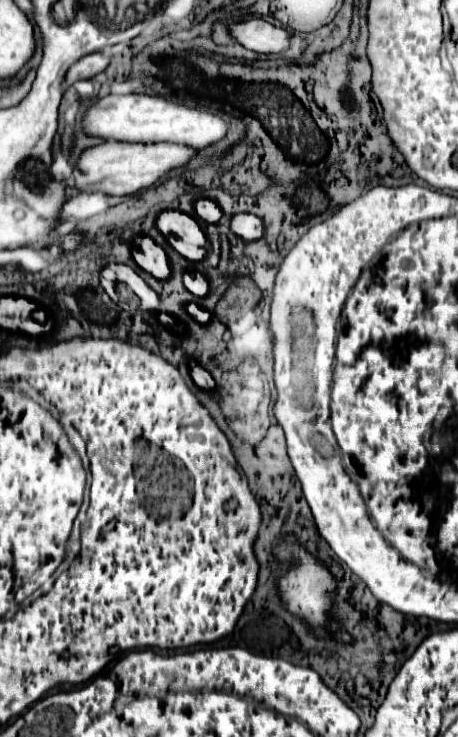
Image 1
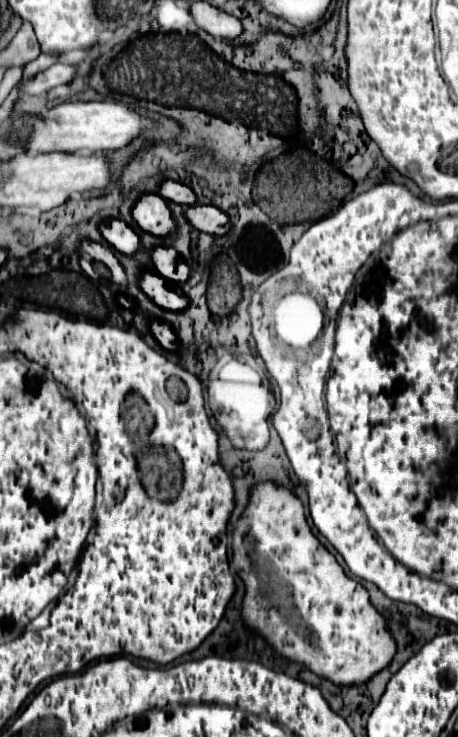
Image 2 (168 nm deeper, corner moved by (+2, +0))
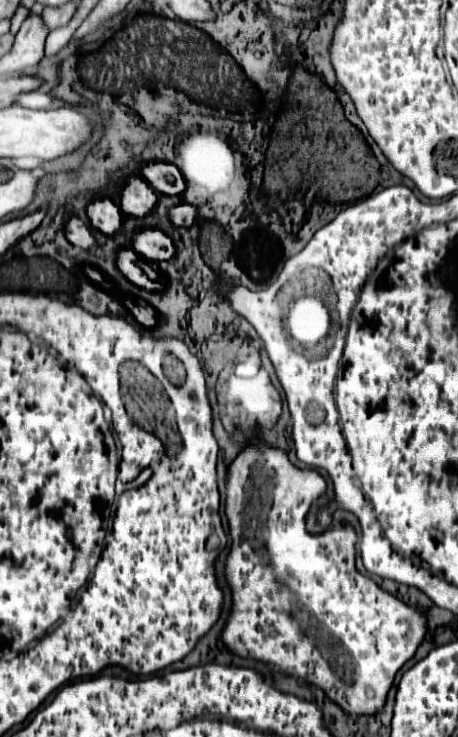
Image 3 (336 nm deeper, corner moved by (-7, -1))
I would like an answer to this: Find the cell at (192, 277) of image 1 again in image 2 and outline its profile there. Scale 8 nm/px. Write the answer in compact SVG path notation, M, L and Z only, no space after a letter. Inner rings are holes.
M159 246L159 248L155 248L151 252L151 258L153 258L153 264L155 264L157 272L163 278L179 282L179 284L189 280L191 268L189 268L185 258L175 248L171 248L171 246Z

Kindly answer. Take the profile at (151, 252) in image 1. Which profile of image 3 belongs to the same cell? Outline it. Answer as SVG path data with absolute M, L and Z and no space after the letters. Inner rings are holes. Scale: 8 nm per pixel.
M96 197L86 205L86 217L90 225L106 235L120 231L120 207L108 197Z

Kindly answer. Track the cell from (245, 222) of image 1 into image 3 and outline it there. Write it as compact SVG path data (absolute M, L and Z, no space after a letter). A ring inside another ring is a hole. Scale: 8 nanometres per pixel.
M176 205L168 211L168 219L176 225L176 227L192 227L196 221L196 207L194 205Z

